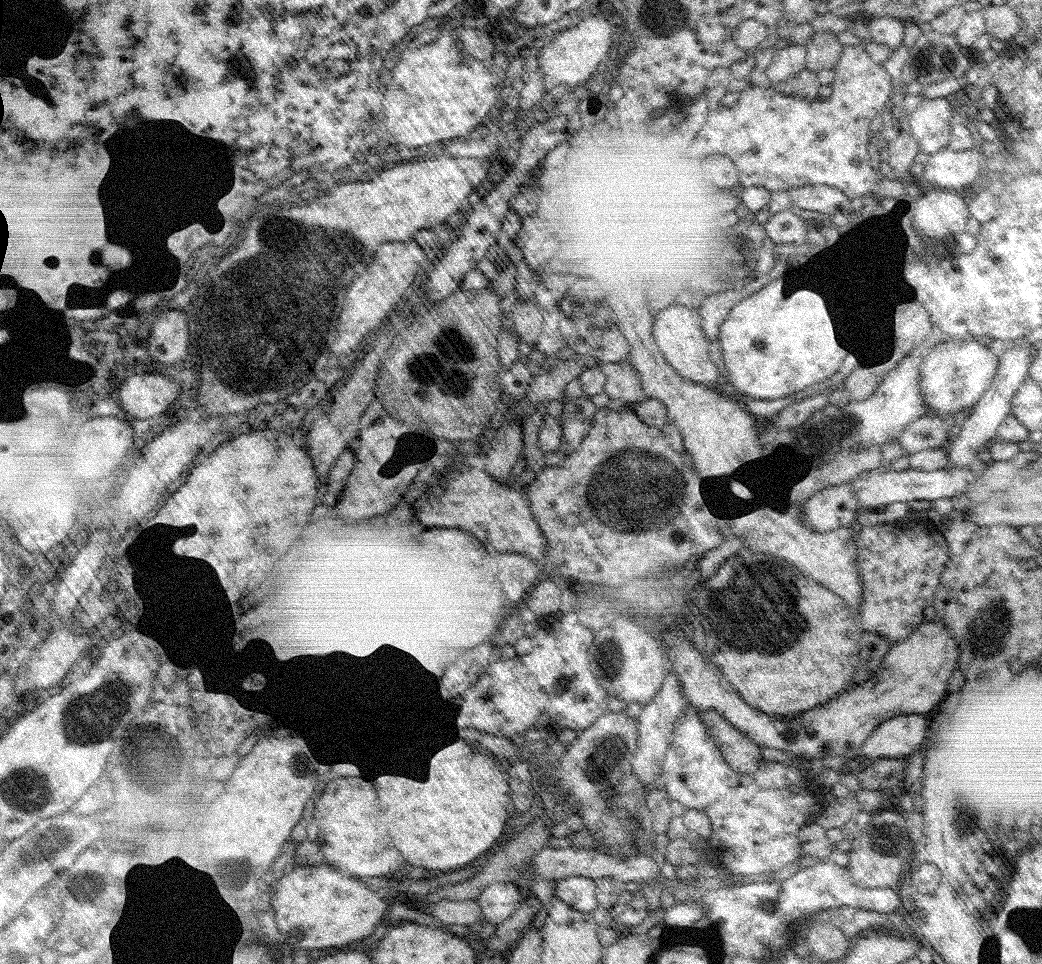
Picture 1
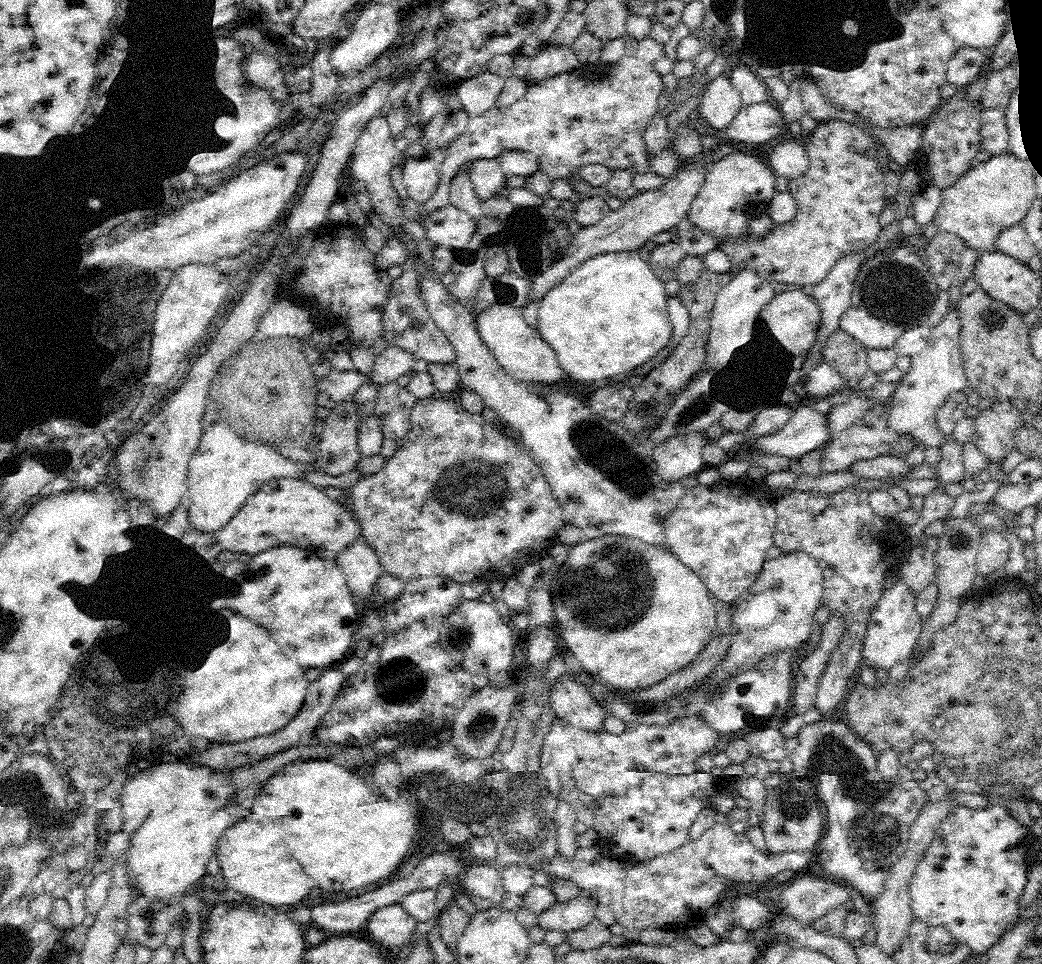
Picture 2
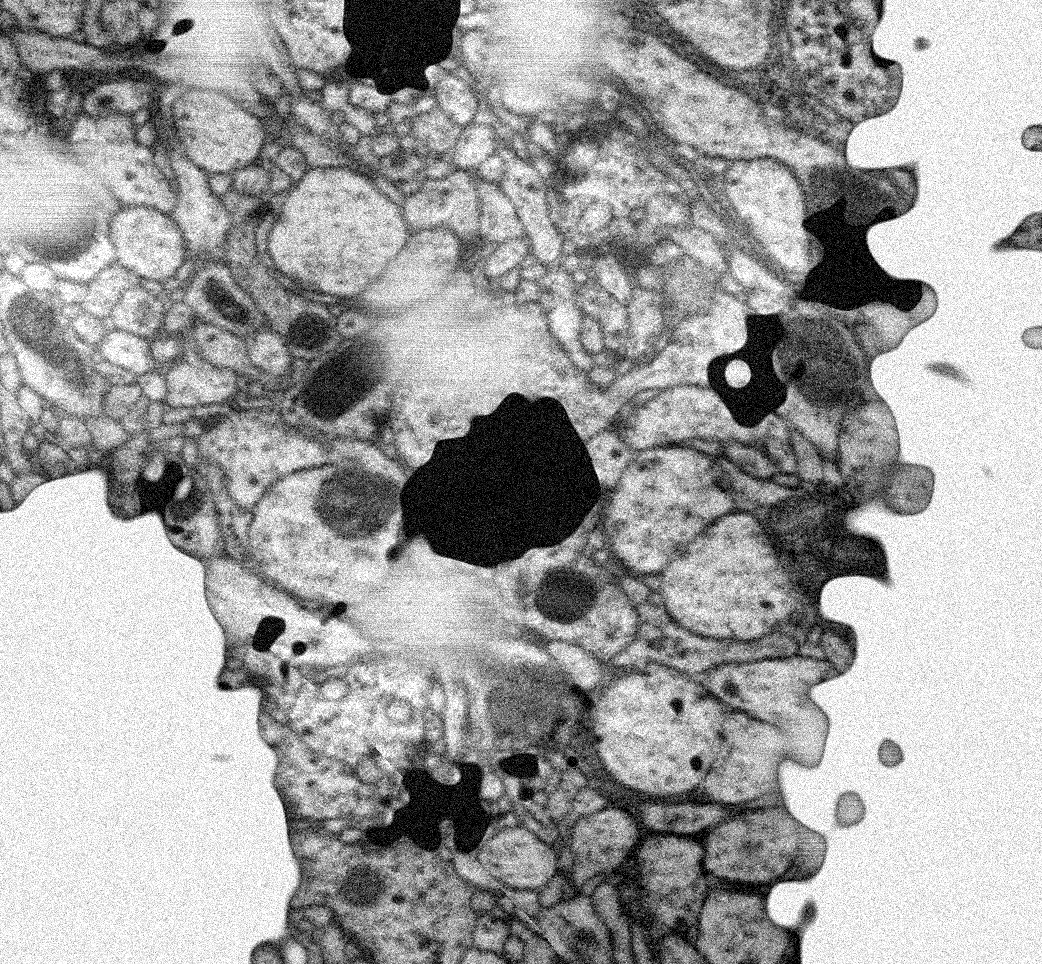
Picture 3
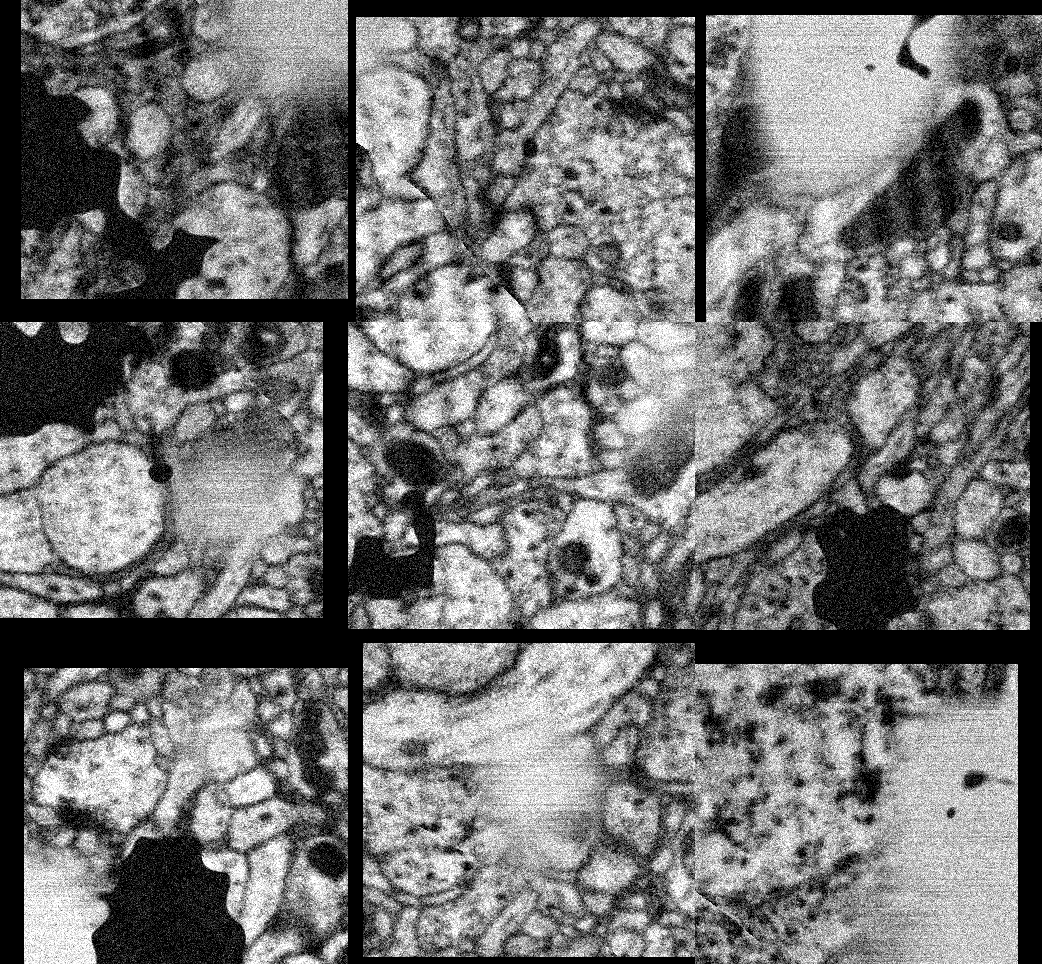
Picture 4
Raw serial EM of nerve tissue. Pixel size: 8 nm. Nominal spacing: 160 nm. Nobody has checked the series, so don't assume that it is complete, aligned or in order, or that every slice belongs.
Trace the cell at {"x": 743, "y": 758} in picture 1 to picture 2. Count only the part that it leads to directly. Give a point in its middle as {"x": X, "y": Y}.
{"x": 570, "y": 700}

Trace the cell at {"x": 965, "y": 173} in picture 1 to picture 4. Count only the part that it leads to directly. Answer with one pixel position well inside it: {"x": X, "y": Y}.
{"x": 258, "y": 785}

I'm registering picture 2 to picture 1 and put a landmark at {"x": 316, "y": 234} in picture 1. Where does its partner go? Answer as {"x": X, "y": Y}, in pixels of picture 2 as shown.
{"x": 120, "y": 272}

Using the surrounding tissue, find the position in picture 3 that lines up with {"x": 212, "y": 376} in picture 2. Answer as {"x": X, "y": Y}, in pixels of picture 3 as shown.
{"x": 741, "y": 273}

